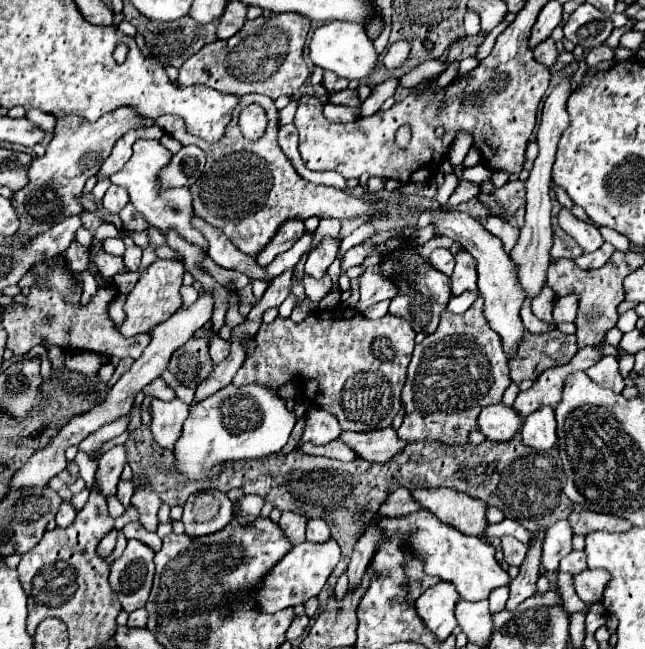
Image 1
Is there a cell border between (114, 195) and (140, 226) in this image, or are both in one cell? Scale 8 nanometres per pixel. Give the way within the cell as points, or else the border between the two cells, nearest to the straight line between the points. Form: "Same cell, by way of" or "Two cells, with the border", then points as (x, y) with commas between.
Two cells, with the border (118, 215), (120, 213), (120, 210), (122, 210), (122, 208), (124, 208), (124, 206), (129, 203)

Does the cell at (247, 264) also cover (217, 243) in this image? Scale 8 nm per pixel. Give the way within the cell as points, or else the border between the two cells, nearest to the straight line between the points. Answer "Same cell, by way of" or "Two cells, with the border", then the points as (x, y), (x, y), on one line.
Same cell, by way of (226, 257)

